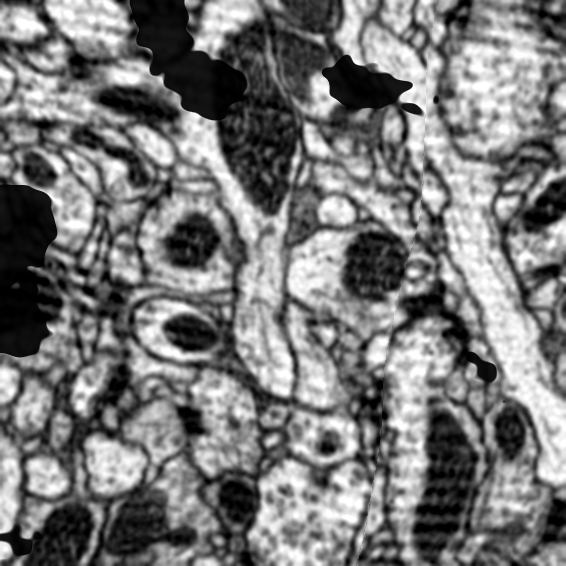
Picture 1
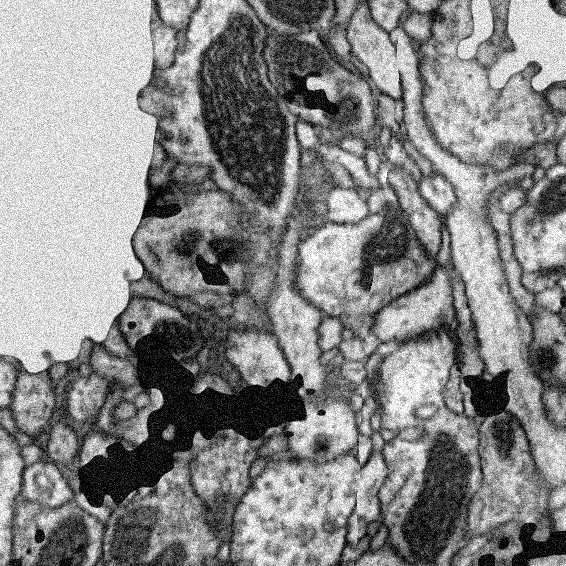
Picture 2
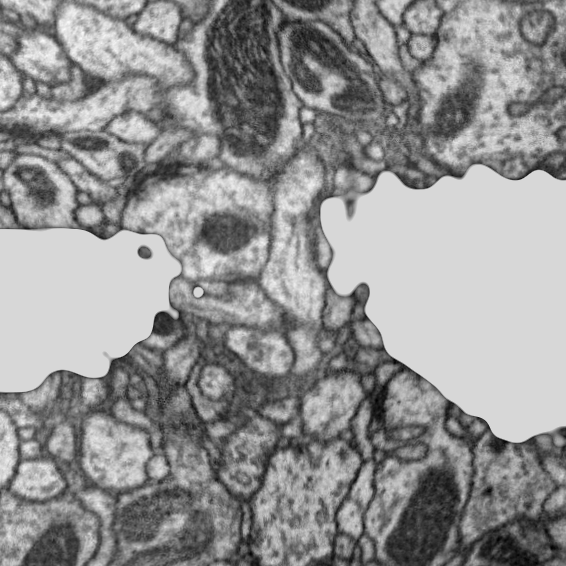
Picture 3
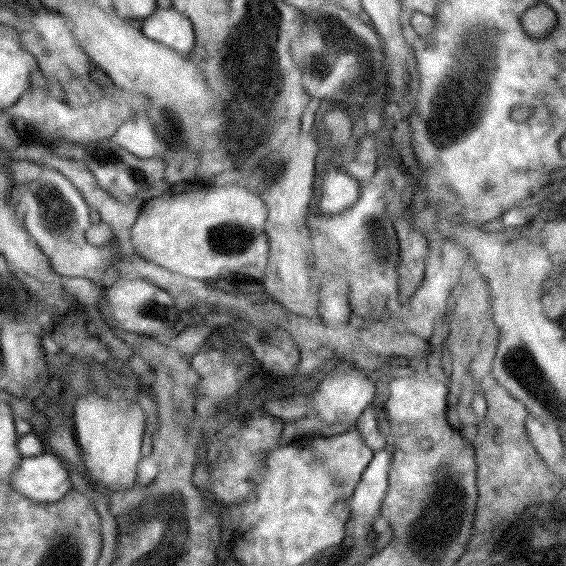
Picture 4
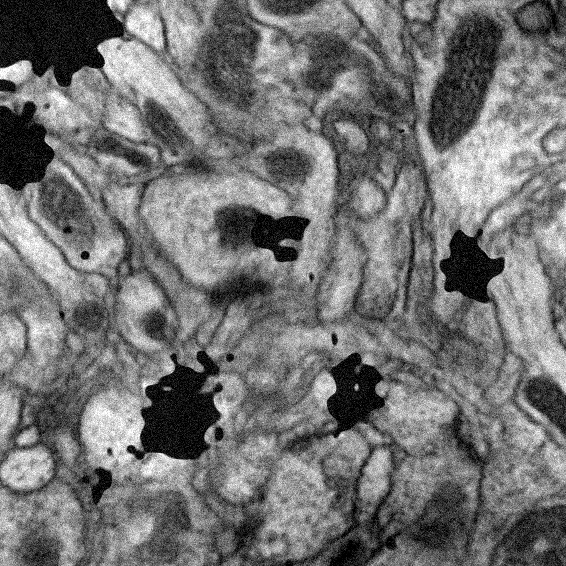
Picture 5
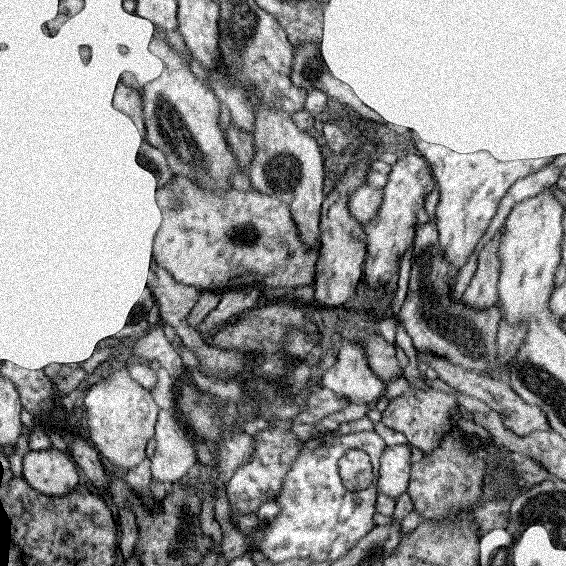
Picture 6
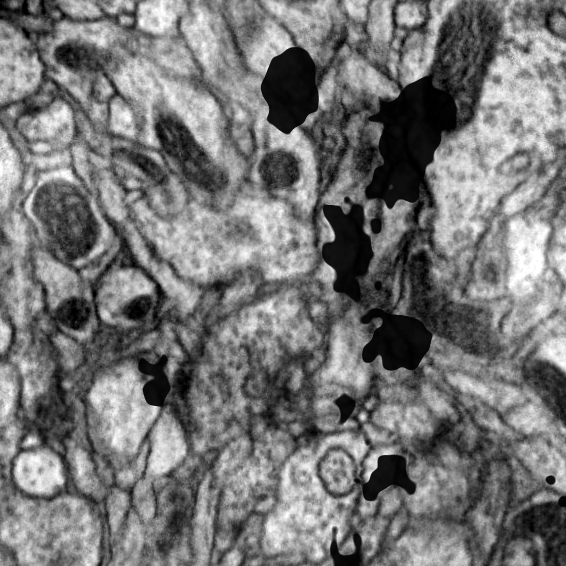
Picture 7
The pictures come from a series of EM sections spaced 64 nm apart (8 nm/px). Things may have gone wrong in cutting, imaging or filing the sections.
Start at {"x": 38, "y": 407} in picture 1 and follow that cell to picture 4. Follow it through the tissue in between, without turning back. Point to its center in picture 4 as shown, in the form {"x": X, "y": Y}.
{"x": 23, "y": 357}

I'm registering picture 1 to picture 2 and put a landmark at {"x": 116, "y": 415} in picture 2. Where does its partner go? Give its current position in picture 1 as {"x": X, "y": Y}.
{"x": 123, "y": 405}

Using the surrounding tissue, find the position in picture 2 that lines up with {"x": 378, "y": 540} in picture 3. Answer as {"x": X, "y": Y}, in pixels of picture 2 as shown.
{"x": 396, "y": 517}

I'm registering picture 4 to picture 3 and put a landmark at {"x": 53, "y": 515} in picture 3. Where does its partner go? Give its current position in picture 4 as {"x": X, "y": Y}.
{"x": 64, "y": 515}

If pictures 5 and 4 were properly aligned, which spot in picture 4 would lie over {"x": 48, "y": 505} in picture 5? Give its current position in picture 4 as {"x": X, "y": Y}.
{"x": 69, "y": 517}

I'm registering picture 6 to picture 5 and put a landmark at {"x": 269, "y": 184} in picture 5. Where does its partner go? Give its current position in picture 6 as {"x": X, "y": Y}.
{"x": 266, "y": 195}

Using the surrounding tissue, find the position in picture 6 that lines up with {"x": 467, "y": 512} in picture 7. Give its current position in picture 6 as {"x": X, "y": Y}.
{"x": 477, "y": 501}

